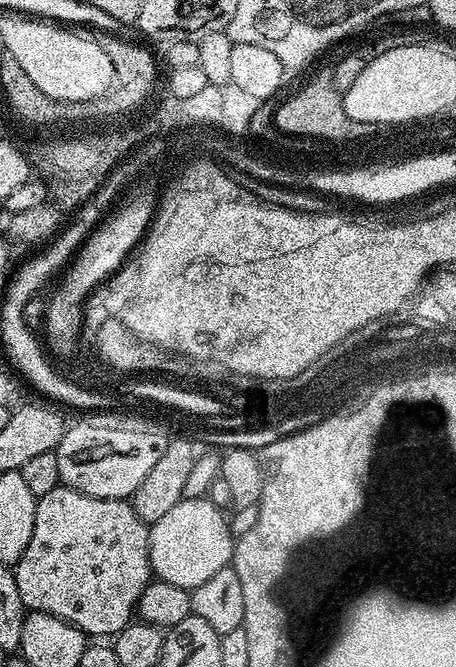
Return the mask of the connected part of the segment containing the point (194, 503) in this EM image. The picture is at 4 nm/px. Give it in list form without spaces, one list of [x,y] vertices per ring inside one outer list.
[[[208,498],[180,500],[178,506],[172,507],[149,527],[148,545],[155,579],[191,590],[214,578],[218,570],[231,565],[234,532],[232,536],[223,514],[210,501]]]

